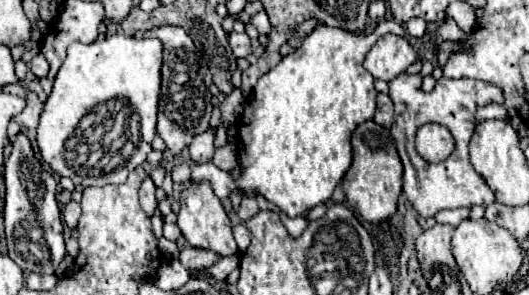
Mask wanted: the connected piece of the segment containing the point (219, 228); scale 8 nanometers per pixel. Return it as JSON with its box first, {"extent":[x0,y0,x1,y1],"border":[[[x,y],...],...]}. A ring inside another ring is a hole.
{"extent":[177,182,239,256],"border":[[[199,182],[199,184],[189,184],[183,192],[181,192],[181,212],[177,214],[177,226],[181,230],[181,234],[185,236],[185,240],[195,246],[195,248],[203,248],[203,250],[211,250],[219,256],[231,256],[231,254],[239,254],[233,232],[231,232],[231,222],[221,206],[221,200],[213,194],[211,186],[207,186],[207,182]]]}

